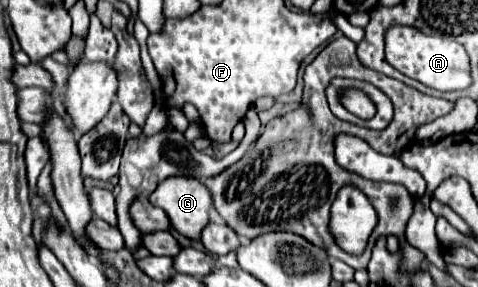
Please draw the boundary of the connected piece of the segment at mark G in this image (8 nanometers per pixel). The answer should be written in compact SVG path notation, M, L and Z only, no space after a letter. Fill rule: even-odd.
M185 175L163 179L149 195L149 201L169 215L173 229L191 239L201 237L213 203L209 189L199 179Z

